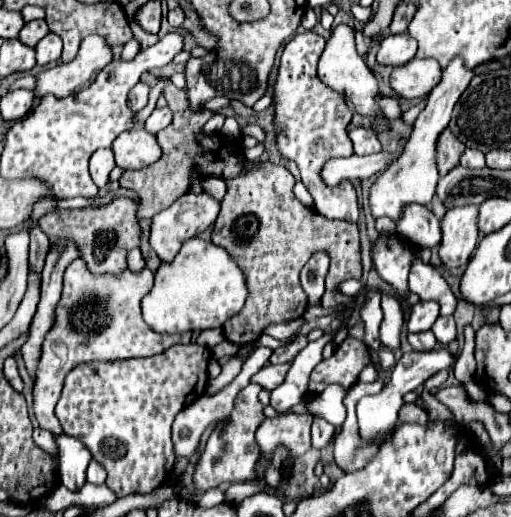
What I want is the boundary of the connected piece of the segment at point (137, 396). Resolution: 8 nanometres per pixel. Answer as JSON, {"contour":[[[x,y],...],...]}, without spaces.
{"contour":[[[188,343],[160,355],[130,361],[94,361],[72,369],[64,381],[56,417],[64,433],[80,439],[106,469],[106,485],[116,497],[160,487],[174,463],[170,427],[178,411],[206,389],[210,349]]]}

